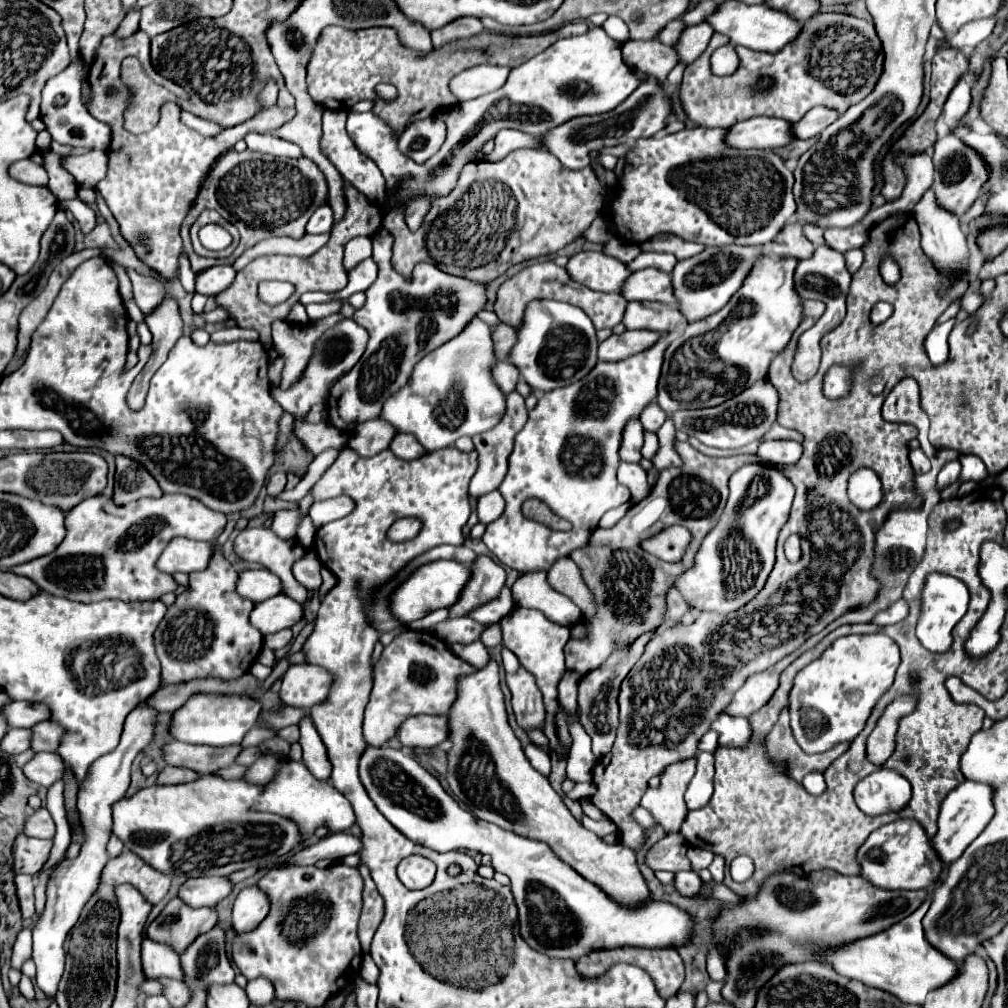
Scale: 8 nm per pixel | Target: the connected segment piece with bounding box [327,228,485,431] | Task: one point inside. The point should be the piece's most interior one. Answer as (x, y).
(403, 318)

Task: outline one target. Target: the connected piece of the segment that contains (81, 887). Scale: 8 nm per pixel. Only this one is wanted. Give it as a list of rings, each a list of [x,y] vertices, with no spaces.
[[[135,707],[127,721],[125,721],[125,729],[121,735],[119,745],[99,757],[91,767],[87,777],[79,783],[79,793],[77,793],[77,809],[79,809],[79,817],[81,817],[81,827],[85,833],[85,841],[81,843],[81,851],[75,859],[65,857],[49,875],[47,881],[47,903],[43,913],[35,919],[33,923],[33,961],[37,965],[37,977],[35,983],[37,987],[53,997],[57,991],[57,983],[63,975],[63,965],[65,965],[65,951],[63,951],[63,943],[67,933],[73,929],[73,925],[77,923],[77,917],[81,915],[83,907],[87,905],[87,901],[93,897],[93,893],[99,887],[99,877],[101,871],[105,867],[105,863],[109,861],[107,855],[107,841],[111,835],[111,805],[115,801],[119,801],[121,797],[125,797],[125,791],[129,787],[129,773],[131,773],[131,763],[137,757],[137,753],[151,741],[153,735],[153,719],[155,713],[153,709],[145,709],[145,707]]]

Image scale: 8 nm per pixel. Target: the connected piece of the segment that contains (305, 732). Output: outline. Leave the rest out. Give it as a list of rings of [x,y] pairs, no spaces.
[[[303,717],[299,721],[299,731],[301,731],[299,745],[303,747],[303,763],[317,779],[329,779],[331,765],[329,765],[327,753],[325,753],[325,745],[323,745],[313,721],[309,717]]]

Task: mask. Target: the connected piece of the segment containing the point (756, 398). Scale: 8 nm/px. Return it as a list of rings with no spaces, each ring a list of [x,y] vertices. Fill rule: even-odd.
[[[767,379],[757,381],[737,397],[731,397],[729,401],[711,407],[711,409],[697,409],[697,411],[677,411],[671,415],[671,421],[675,423],[677,431],[683,431],[691,437],[697,437],[707,447],[719,447],[719,449],[737,449],[751,441],[761,441],[761,437],[769,431],[777,417],[777,391]]]

